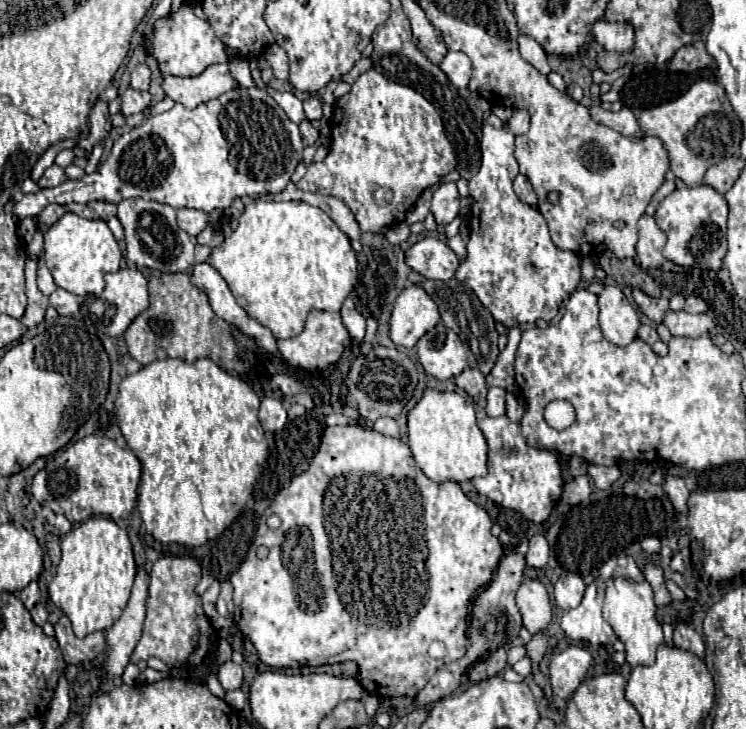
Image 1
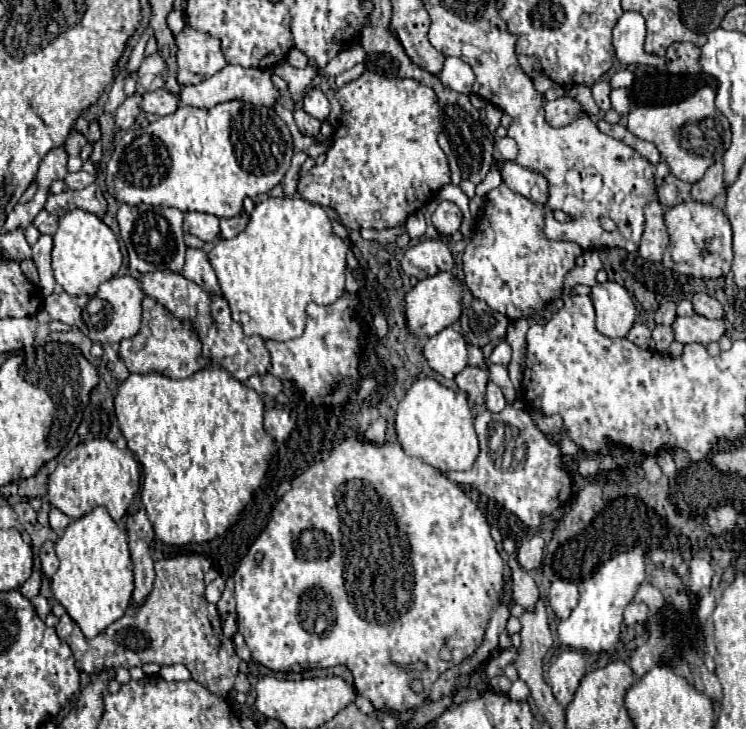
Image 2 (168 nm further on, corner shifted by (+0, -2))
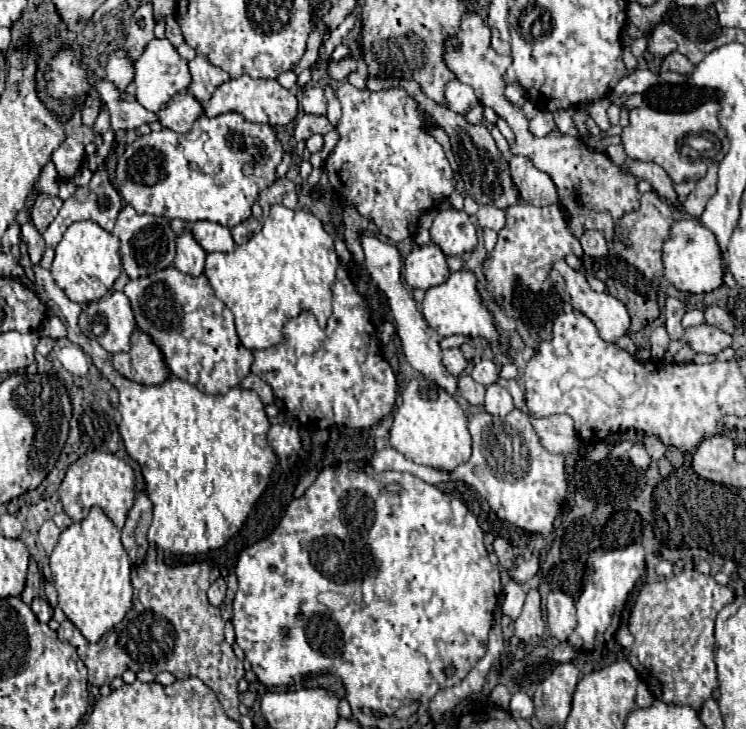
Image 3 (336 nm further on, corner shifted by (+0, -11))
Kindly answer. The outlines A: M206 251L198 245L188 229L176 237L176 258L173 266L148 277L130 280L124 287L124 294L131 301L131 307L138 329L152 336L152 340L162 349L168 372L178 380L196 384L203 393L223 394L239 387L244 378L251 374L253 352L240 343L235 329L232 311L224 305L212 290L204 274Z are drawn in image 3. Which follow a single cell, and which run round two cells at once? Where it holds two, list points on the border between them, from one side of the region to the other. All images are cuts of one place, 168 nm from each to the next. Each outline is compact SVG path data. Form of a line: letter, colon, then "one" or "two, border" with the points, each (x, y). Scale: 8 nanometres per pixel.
A: two, border (173, 266), (192, 276), (204, 275)

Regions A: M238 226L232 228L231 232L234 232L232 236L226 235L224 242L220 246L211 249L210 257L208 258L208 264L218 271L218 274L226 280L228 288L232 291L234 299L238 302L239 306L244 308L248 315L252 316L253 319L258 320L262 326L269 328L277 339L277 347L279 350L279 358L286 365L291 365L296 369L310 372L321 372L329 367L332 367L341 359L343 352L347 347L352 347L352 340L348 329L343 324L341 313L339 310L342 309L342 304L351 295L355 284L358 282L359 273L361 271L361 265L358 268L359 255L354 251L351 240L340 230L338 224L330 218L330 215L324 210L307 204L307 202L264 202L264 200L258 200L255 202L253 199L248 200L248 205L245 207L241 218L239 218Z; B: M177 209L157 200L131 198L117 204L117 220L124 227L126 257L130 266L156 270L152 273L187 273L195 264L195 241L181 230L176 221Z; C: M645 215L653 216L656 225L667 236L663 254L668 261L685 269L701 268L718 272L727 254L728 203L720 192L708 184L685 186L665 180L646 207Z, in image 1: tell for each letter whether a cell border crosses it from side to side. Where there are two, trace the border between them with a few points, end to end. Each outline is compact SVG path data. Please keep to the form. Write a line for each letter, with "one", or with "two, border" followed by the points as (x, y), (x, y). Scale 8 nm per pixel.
A: two, border (338, 312), (313, 308), (306, 315), (303, 328), (298, 333), (292, 337), (277, 339)
B: one
C: two, border (678, 183), (658, 204), (653, 215)

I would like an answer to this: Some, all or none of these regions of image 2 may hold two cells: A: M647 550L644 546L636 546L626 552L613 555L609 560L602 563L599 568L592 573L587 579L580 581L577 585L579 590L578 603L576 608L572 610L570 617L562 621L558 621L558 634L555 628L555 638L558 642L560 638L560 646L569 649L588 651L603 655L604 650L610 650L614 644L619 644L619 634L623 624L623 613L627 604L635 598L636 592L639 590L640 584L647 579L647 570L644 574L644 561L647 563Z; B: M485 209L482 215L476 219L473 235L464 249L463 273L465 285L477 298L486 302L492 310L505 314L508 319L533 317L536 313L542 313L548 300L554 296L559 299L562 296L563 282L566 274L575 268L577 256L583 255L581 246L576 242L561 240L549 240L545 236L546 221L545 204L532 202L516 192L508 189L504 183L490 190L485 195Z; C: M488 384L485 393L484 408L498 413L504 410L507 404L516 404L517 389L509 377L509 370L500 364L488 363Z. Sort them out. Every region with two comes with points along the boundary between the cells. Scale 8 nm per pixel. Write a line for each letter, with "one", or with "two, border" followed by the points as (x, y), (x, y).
A: one
B: one
C: two, border (489, 381), (491, 380), (501, 390), (507, 403)

